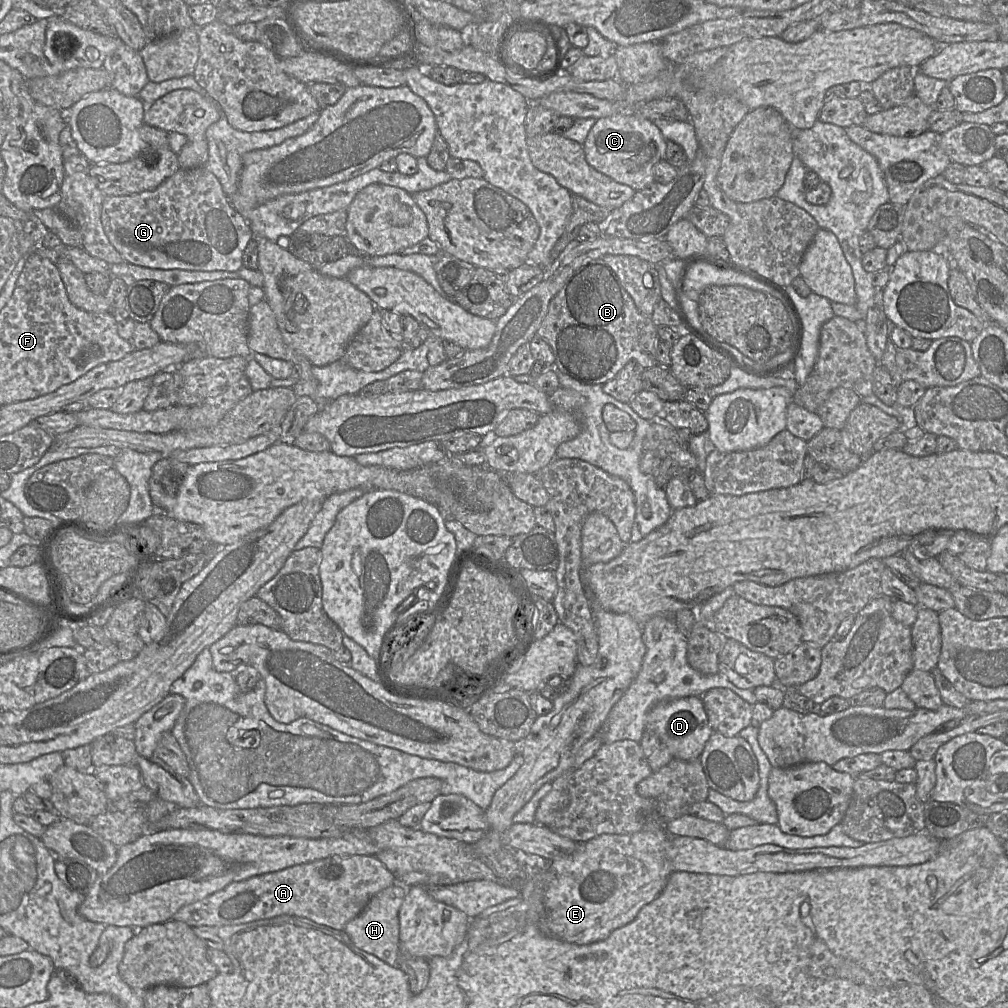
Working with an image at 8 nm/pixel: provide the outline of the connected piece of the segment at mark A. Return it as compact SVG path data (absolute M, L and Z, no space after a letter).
M334 855L232 882L199 901L183 906L171 920L184 922L192 928L220 927L290 915L343 930L350 920L364 910L375 894L394 884L397 884L395 875L376 856Z

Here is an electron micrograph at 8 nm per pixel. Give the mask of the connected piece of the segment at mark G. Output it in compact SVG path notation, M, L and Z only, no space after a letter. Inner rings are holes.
M205 166L195 169L179 169L175 174L167 178L154 190L144 191L139 194L127 196L106 197L102 205L101 222L110 243L121 254L124 261L130 264L152 269L181 269L188 271L221 270L236 272L243 267L243 254L248 243L250 242L250 240L256 237L248 220L234 209L229 197L224 193L221 183L219 182L217 177Z

